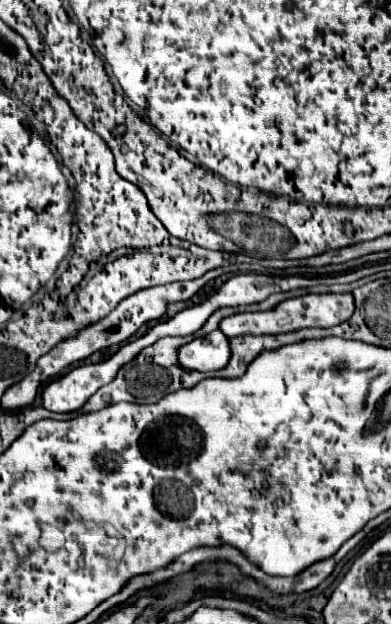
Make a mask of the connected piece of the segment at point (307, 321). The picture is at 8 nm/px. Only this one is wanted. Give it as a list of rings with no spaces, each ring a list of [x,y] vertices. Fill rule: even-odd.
[[[308,293],[302,297],[286,299],[270,311],[260,313],[236,313],[236,337],[238,335],[278,335],[304,327],[334,327],[350,319],[354,313],[352,293]]]

